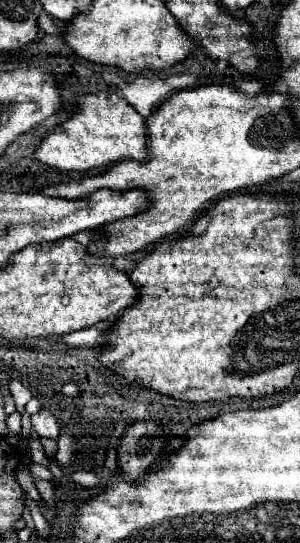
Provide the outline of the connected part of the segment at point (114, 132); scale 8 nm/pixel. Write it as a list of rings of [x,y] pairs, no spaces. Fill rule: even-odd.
[[[98,92],[98,94],[80,94],[76,96],[76,112],[48,132],[38,148],[34,158],[42,164],[60,170],[86,172],[100,166],[110,166],[128,158],[144,160],[146,150],[146,120],[118,94]]]

